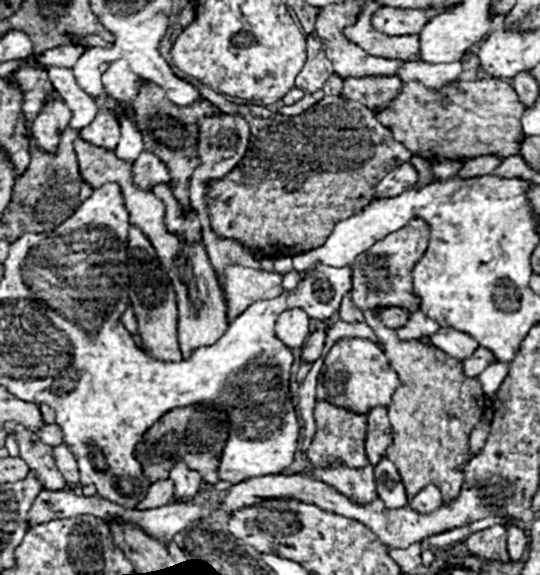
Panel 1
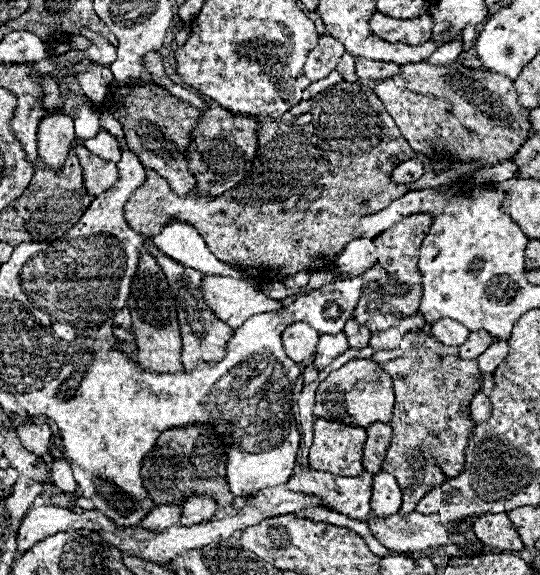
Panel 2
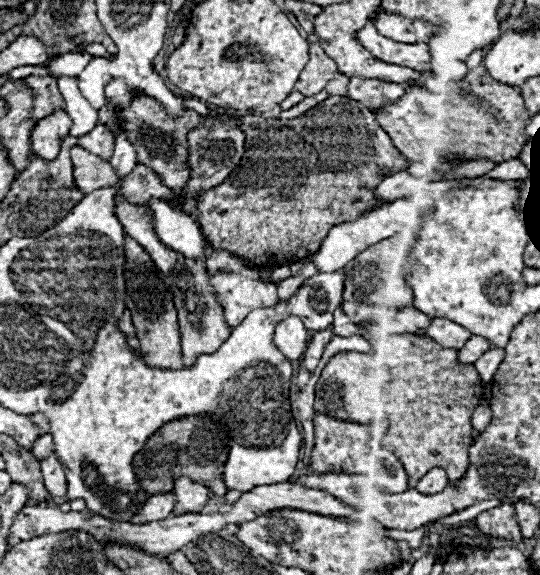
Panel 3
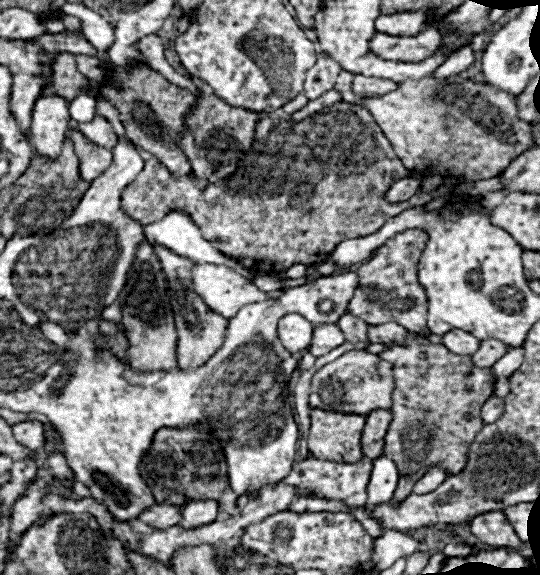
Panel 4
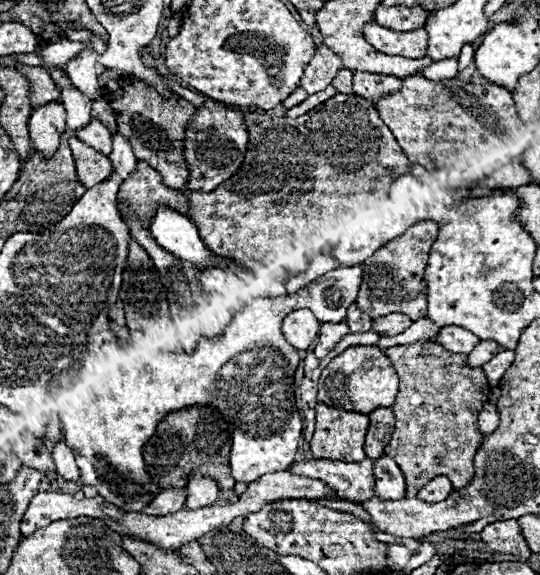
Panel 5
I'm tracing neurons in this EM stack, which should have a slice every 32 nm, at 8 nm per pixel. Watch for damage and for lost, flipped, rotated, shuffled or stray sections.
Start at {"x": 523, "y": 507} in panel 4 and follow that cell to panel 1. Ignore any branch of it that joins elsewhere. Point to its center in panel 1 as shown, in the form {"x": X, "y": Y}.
{"x": 517, "y": 541}

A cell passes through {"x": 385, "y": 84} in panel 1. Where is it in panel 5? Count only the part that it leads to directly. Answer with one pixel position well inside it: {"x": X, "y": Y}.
{"x": 370, "y": 87}

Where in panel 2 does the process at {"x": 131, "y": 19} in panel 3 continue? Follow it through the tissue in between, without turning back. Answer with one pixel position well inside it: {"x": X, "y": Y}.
{"x": 133, "y": 1}

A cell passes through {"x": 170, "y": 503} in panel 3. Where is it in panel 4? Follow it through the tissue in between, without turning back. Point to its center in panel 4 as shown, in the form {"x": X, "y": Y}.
{"x": 160, "y": 518}

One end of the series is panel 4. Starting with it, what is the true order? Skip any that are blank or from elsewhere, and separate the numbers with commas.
4, 2, 5, 3, 1

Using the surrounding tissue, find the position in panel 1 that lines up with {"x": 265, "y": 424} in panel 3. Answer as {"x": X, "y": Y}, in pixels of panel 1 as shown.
{"x": 262, "y": 415}

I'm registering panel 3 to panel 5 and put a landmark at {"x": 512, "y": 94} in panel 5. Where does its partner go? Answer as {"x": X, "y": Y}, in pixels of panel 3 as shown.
{"x": 520, "y": 95}

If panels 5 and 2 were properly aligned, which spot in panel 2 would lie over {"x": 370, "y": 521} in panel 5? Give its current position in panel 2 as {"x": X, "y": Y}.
{"x": 368, "y": 534}

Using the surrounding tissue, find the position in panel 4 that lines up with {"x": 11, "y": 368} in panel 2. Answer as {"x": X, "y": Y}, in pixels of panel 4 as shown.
{"x": 0, "y": 370}

